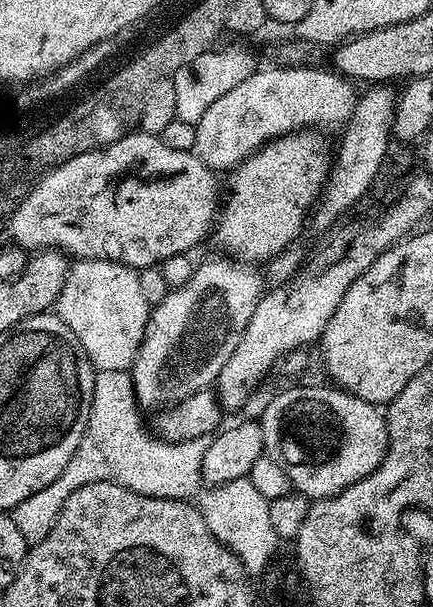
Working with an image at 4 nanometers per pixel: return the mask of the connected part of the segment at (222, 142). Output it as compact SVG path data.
M275 66L259 68L243 84L219 96L196 122L196 155L214 172L232 171L261 146L295 130L344 127L359 97L350 79L329 68L316 66Z

